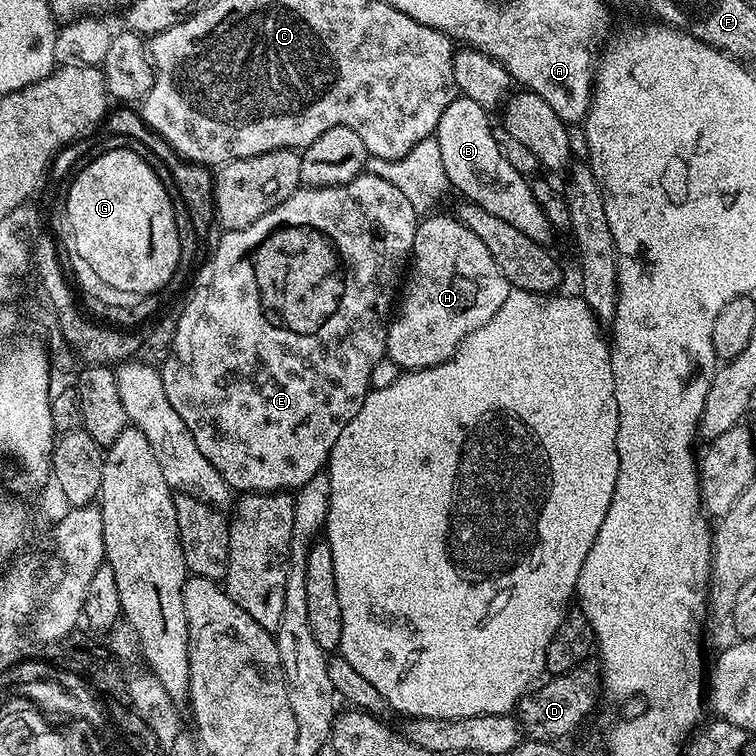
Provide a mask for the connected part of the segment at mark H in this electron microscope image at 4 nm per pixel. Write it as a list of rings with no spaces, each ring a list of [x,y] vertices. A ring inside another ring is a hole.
[[[425,215],[417,223],[410,257],[411,271],[416,273],[388,325],[386,354],[401,370],[437,368],[446,362],[467,336],[498,314],[510,291],[508,279],[494,266],[482,238],[455,215],[434,215]]]

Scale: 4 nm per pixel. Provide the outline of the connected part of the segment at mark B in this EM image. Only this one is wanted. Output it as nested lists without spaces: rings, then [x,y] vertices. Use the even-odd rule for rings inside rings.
[[[465,96],[456,97],[443,111],[434,137],[439,142],[449,185],[464,195],[461,197],[469,203],[497,215],[539,244],[547,245],[551,236],[554,236],[552,224],[534,199],[531,183],[503,158],[500,147],[494,140],[493,125],[488,116],[487,109]]]

